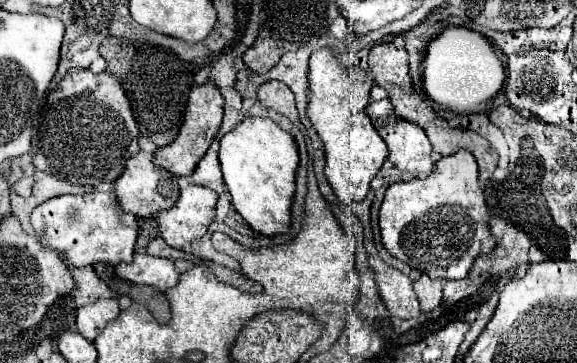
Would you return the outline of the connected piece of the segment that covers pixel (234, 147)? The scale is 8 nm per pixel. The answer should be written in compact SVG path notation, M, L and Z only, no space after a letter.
M245 118L219 140L219 162L225 186L235 210L245 222L265 234L285 234L291 224L291 200L295 194L295 170L299 152L293 136L271 118Z

